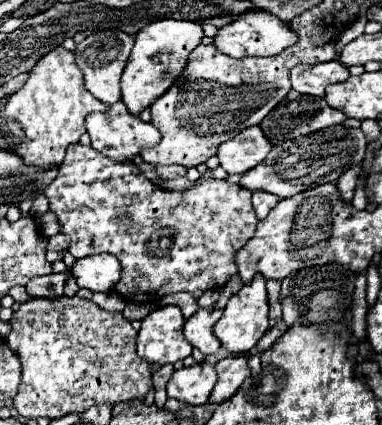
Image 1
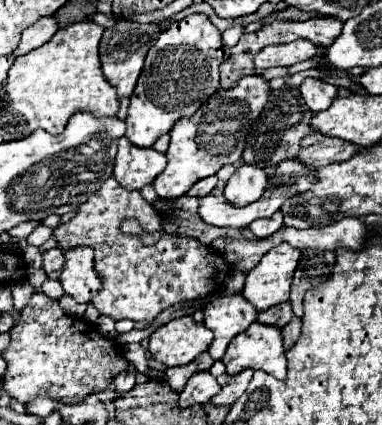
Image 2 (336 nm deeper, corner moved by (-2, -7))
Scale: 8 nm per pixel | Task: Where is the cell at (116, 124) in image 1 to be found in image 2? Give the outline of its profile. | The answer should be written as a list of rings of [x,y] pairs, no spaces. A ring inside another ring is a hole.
[[[118,139],[114,179],[120,187],[134,191],[152,183],[164,169],[166,157],[154,149],[138,149],[128,139]]]

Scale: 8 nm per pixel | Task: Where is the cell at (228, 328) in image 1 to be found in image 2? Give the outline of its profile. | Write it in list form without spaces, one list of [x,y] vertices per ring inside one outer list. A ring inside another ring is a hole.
[[[252,323],[242,335],[236,335],[230,341],[222,363],[226,365],[228,375],[236,375],[244,369],[260,369],[274,375],[276,379],[284,379],[286,357],[280,329]]]

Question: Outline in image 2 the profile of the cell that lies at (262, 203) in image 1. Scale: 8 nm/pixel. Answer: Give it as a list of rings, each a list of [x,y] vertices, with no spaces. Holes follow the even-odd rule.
[[[276,211],[272,217],[266,217],[266,219],[256,219],[254,223],[248,225],[248,229],[256,235],[256,237],[268,237],[272,235],[274,231],[278,231],[282,227],[282,213]]]

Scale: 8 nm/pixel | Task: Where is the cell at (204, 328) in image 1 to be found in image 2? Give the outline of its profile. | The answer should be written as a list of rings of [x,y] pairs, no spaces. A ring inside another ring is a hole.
[[[242,293],[216,297],[204,307],[204,325],[214,331],[214,341],[208,347],[208,353],[214,359],[222,359],[228,343],[248,329],[256,321],[258,311],[248,303]]]

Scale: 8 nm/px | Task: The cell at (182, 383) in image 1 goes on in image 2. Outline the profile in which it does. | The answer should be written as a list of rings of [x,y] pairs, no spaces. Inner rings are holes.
[[[208,371],[194,373],[184,391],[180,393],[180,407],[192,407],[194,403],[208,403],[220,391],[218,381]]]

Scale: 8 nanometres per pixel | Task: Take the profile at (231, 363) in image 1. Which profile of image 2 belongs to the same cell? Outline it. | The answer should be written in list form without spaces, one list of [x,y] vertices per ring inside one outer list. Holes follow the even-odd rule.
[[[242,371],[238,375],[220,375],[218,383],[222,391],[210,399],[212,405],[232,405],[248,387],[254,371]]]

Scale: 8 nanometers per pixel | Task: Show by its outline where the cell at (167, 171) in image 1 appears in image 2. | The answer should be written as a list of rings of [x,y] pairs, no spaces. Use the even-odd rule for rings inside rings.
[[[216,177],[204,179],[202,183],[196,183],[196,187],[188,191],[188,195],[196,195],[196,197],[206,197],[206,195],[210,195],[210,191],[212,191],[212,189],[216,187],[216,183],[218,183],[218,179],[216,179]]]

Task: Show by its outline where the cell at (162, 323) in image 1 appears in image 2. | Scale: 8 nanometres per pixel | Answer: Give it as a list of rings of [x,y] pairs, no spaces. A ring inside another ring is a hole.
[[[180,317],[156,329],[150,337],[150,353],[166,367],[178,367],[194,361],[204,353],[214,339],[214,333],[192,317]]]

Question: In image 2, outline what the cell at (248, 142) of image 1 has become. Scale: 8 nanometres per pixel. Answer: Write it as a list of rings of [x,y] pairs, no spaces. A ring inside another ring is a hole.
[[[240,165],[238,171],[230,177],[230,181],[224,189],[224,197],[234,207],[244,207],[244,205],[260,199],[266,185],[268,185],[268,177],[260,167]]]

